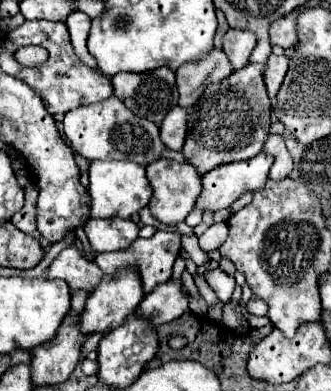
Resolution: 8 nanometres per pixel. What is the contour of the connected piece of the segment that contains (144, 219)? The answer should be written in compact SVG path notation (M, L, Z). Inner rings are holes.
M147 206L143 208L143 210L141 210L139 215L140 215L140 221L144 225L151 225L155 227L157 230L179 232L176 227L165 226L164 224L161 224L159 221L155 220L149 210L149 207Z

